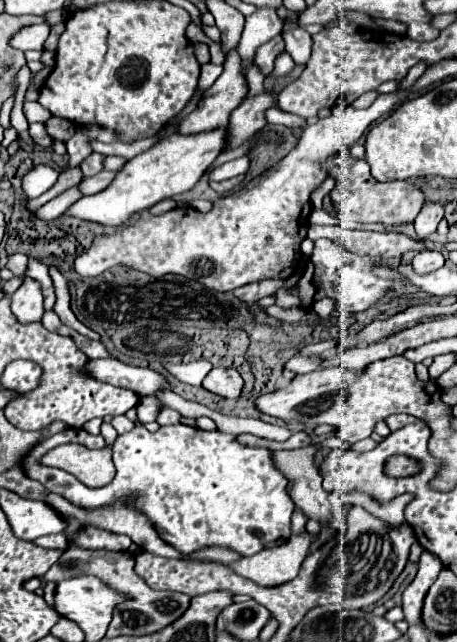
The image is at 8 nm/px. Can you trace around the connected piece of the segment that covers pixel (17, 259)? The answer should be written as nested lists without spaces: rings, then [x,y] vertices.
[[[11,255],[9,261],[7,261],[7,267],[11,269],[11,273],[15,277],[25,277],[25,271],[27,271],[27,257],[25,255]]]

